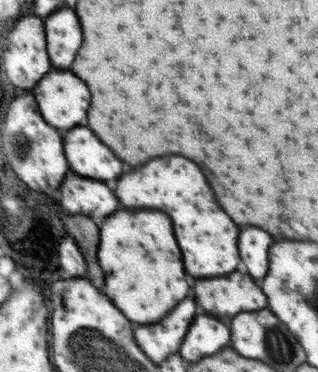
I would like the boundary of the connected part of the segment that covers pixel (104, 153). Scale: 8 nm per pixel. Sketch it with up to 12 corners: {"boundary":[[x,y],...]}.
{"boundary":[[91,127],[67,135],[73,171],[119,179],[123,163]]}

